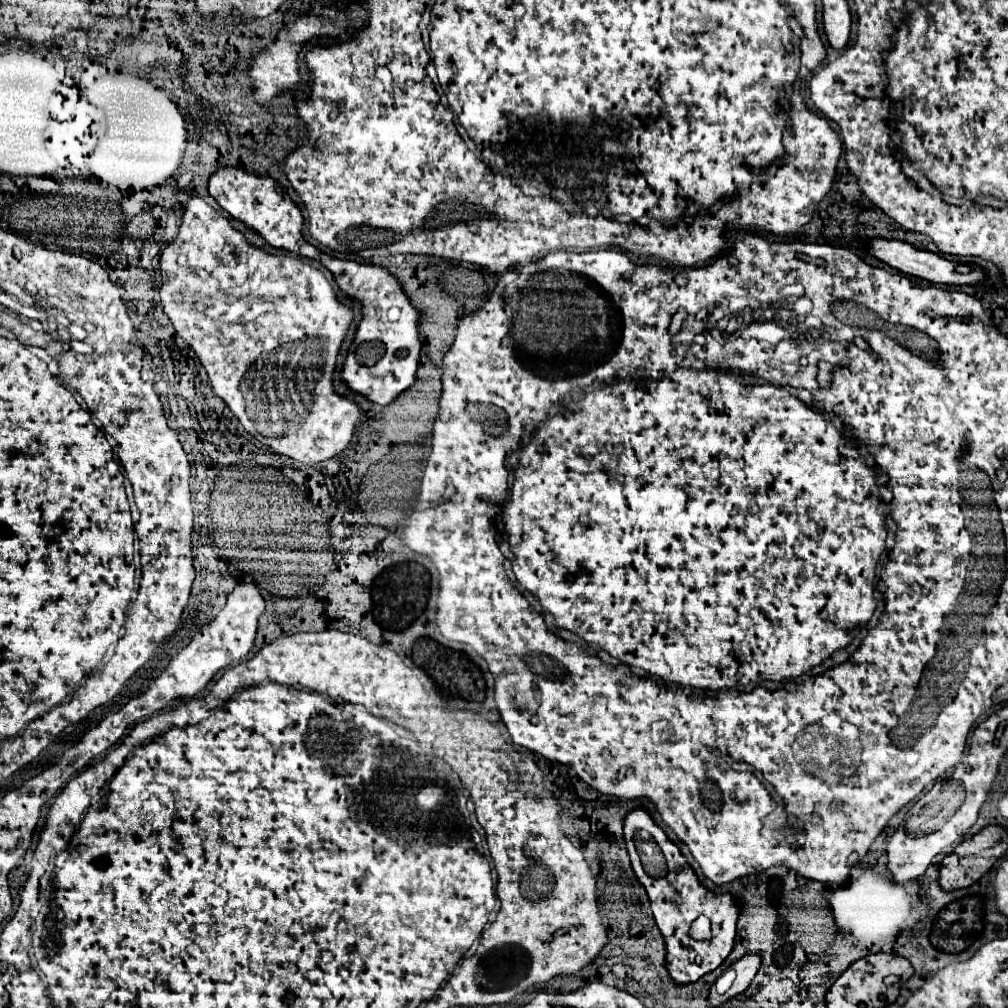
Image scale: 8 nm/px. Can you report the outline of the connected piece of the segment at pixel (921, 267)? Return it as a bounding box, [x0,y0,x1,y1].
[866,237,984,285]

